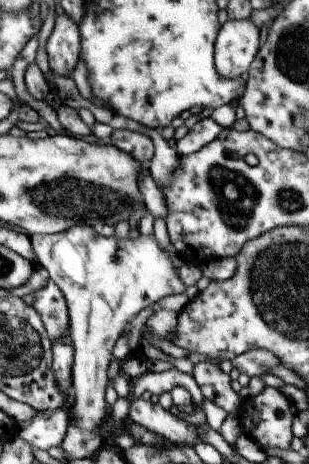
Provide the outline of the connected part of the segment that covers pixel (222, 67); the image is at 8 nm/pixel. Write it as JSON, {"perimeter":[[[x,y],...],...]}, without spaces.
{"perimeter":[[[227,20],[220,26],[214,45],[215,69],[225,79],[241,79],[260,50],[261,33],[253,21]]]}

